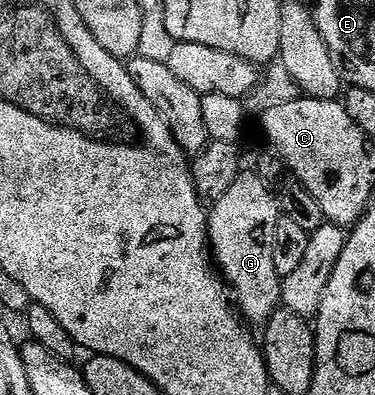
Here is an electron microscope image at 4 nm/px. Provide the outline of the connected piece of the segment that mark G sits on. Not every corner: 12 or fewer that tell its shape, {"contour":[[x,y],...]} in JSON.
{"contour":[[242,173],[211,204],[215,270],[249,324],[282,303],[273,188]]}

